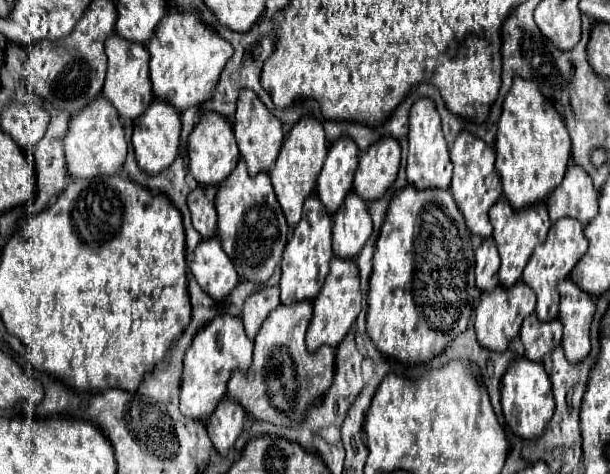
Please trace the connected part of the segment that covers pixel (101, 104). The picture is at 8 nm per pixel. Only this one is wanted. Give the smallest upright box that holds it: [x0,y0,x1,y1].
[64,96,126,178]

